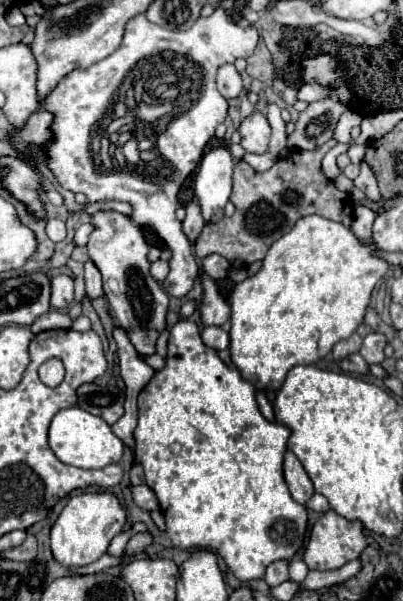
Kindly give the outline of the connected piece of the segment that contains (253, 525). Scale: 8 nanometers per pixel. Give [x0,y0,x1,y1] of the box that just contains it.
[133,319,309,583]

